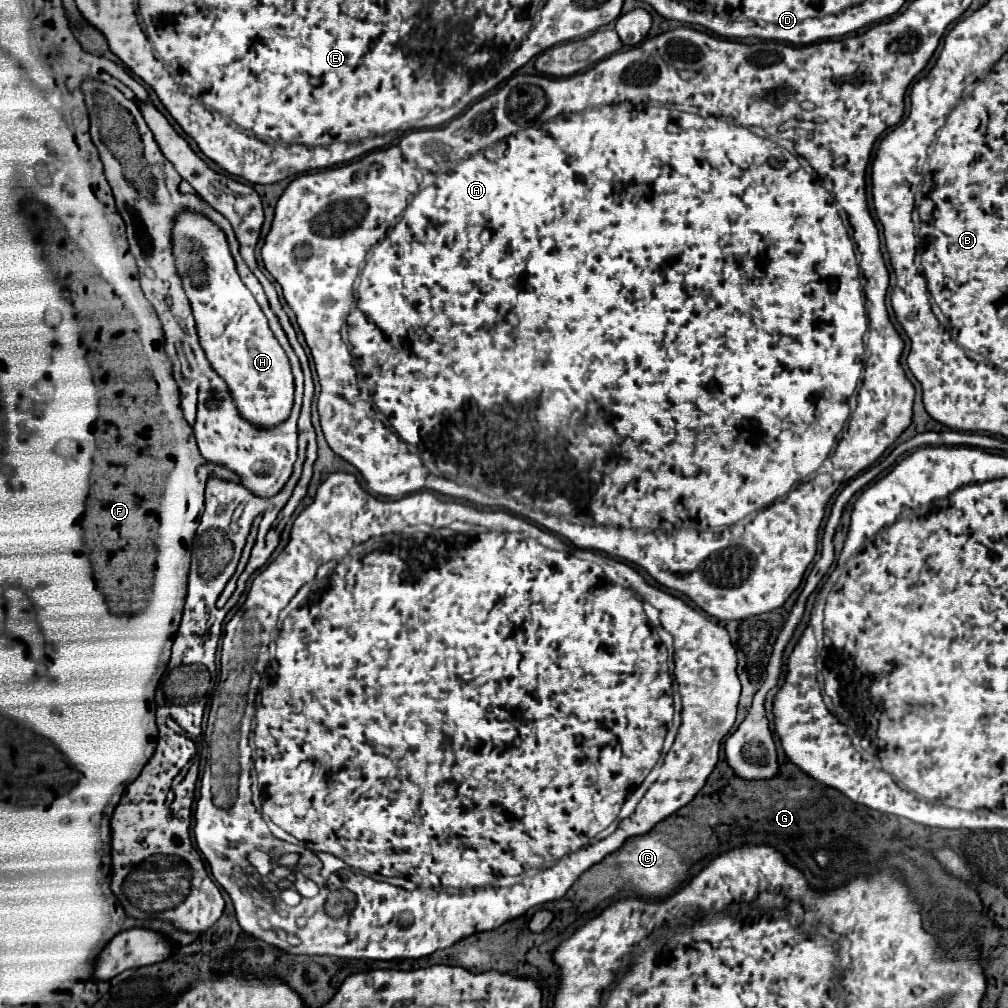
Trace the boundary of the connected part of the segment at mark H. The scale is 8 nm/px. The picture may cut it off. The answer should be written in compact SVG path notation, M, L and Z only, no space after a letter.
M182 209L174 217L172 255L176 261L176 273L182 281L184 293L192 307L200 345L206 351L206 357L208 357L212 369L226 381L226 385L230 389L230 397L232 397L238 413L244 415L248 423L252 423L260 429L274 429L276 425L280 425L280 421L286 421L292 413L292 401L294 401L292 367L290 367L290 361L288 361L284 349L272 335L260 305L256 305L256 299L252 297L252 293L248 293L248 287L240 281L240 277L236 273L236 263L228 249L228 239L224 237L224 231L208 217L202 217L202 213Z

